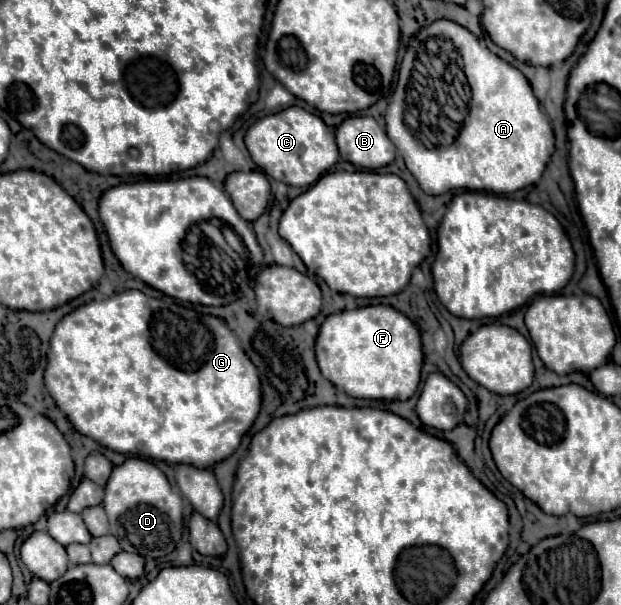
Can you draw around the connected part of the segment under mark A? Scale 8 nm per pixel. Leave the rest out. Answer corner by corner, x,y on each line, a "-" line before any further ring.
440,19
440,21
432,23
430,27
422,29
418,35
414,35
410,39
410,47
408,47
404,59
402,59
402,65
400,65
396,93
392,95
392,101
390,101
388,111
386,111
386,133
392,139
392,143
396,143
398,151
402,153
408,171
416,177
416,181
420,183
422,191
428,193
428,195
440,195
440,193
446,193
446,191
452,191
452,189
490,191
490,193
496,193
496,195
514,193
518,189
534,185
542,177
542,171
544,171
550,155
554,153
554,131
552,131
552,125
548,121
548,115
542,111
538,99
534,97
532,87
526,81
526,77
518,69
514,69
510,63
506,63
500,57
496,57
494,53
490,53
486,49
486,45
480,39
476,39
468,29
456,25
456,23
448,21
448,19

